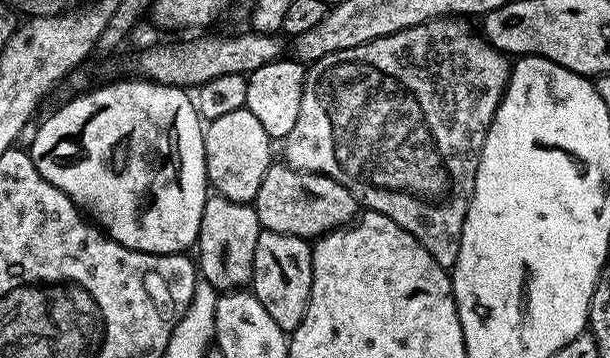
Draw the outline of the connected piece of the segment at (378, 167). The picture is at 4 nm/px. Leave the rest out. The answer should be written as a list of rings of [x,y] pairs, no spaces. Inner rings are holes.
[[[461,16],[447,18],[432,18],[418,26],[403,28],[391,36],[383,36],[371,40],[367,44],[359,44],[355,48],[347,48],[343,52],[331,52],[318,62],[312,63],[305,71],[305,87],[299,100],[299,116],[295,119],[295,128],[287,132],[283,139],[285,146],[284,161],[298,170],[306,170],[312,174],[326,174],[331,180],[343,184],[357,197],[358,203],[364,209],[383,212],[383,216],[391,216],[399,228],[411,232],[431,252],[431,256],[443,267],[451,268],[459,256],[461,229],[467,216],[469,200],[473,197],[475,176],[481,159],[481,149],[485,143],[487,132],[491,128],[491,120],[499,108],[505,87],[509,85],[511,62],[501,51],[496,50],[491,43],[476,29],[468,26]]]

